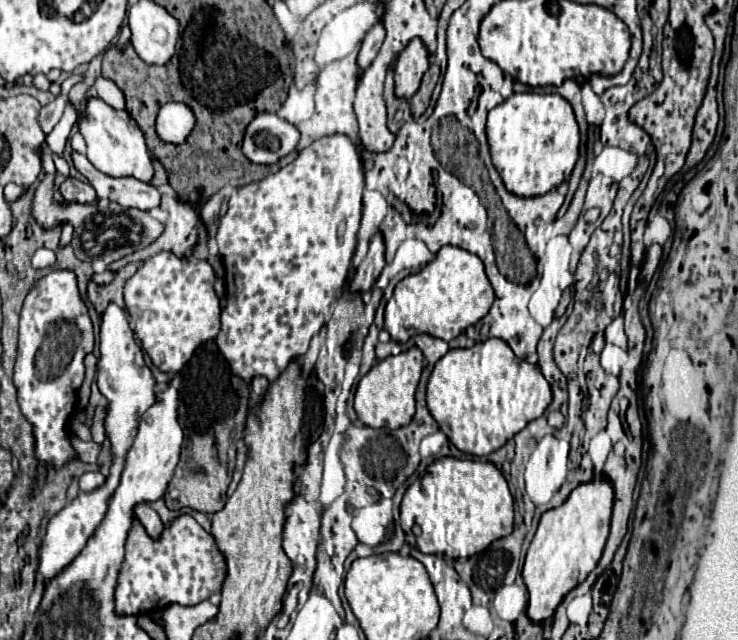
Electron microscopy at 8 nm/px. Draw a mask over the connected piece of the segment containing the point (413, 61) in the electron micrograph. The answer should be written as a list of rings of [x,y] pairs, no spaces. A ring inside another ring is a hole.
[[[419,37],[411,39],[395,65],[395,95],[399,99],[411,99],[417,93],[421,77],[429,67],[427,59],[429,55],[423,41]]]

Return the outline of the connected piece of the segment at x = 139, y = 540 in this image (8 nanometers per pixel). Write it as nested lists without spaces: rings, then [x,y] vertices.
[[[189,513],[175,517],[157,539],[149,537],[139,519],[133,521],[133,527],[125,543],[125,559],[119,569],[119,579],[115,587],[115,613],[117,615],[149,615],[151,611],[163,611],[171,603],[179,605],[197,605],[209,599],[213,593],[221,591],[223,579],[227,575],[227,563],[219,551],[215,537],[205,531]]]

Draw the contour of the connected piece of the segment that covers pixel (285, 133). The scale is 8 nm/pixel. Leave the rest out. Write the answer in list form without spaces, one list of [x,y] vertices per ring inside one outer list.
[[[259,113],[247,125],[243,137],[243,153],[249,161],[259,165],[273,165],[299,143],[295,125],[279,119],[275,113]]]

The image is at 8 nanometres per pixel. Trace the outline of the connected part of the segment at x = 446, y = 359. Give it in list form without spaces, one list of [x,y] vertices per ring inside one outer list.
[[[503,339],[479,341],[469,349],[451,349],[435,363],[435,369],[427,383],[427,409],[431,411],[439,429],[459,451],[479,457],[503,447],[529,421],[541,417],[549,403],[551,387],[541,375],[539,367],[527,363],[525,359],[519,359]]]

